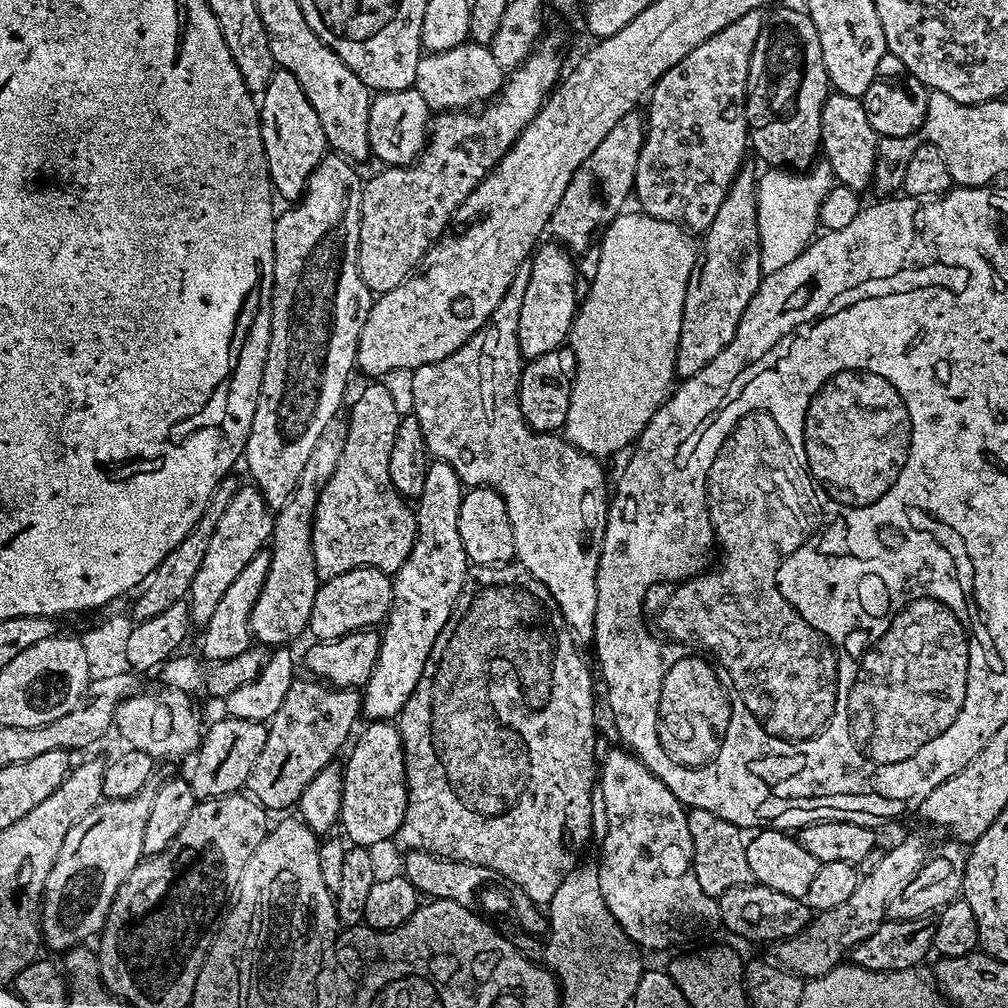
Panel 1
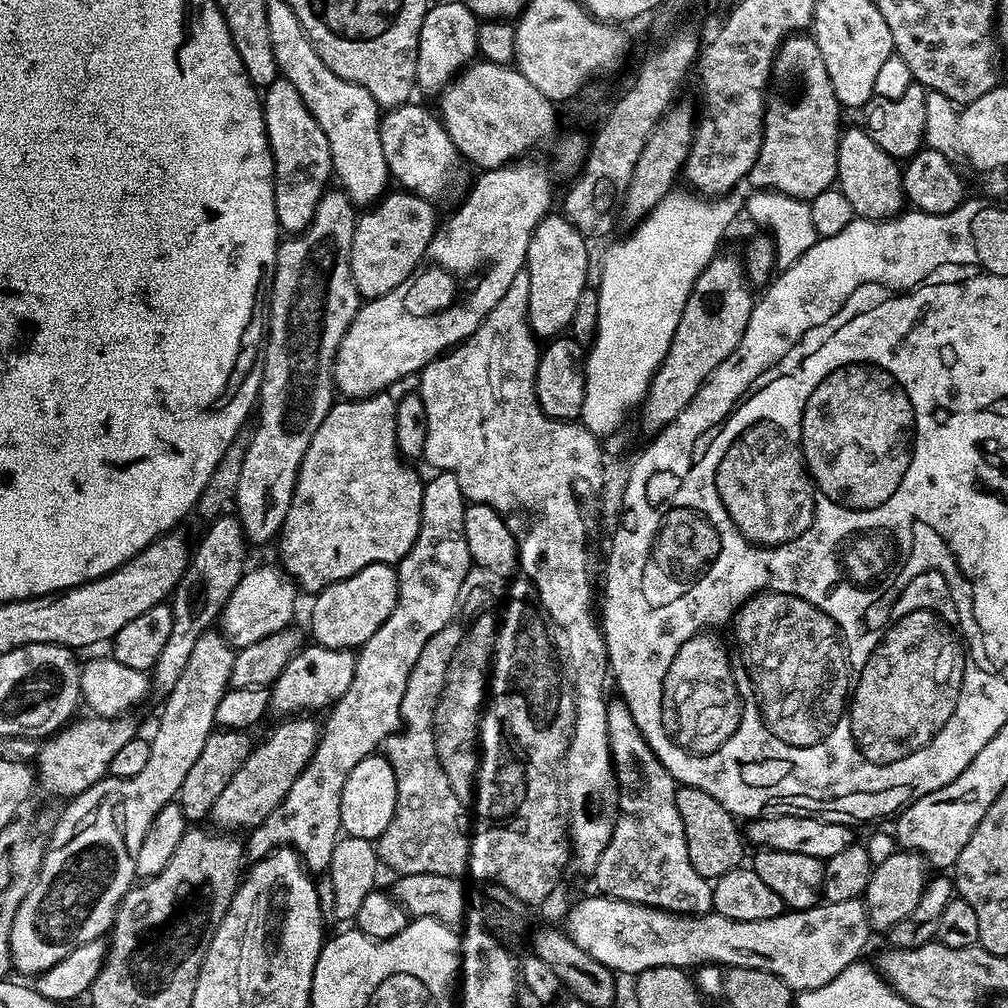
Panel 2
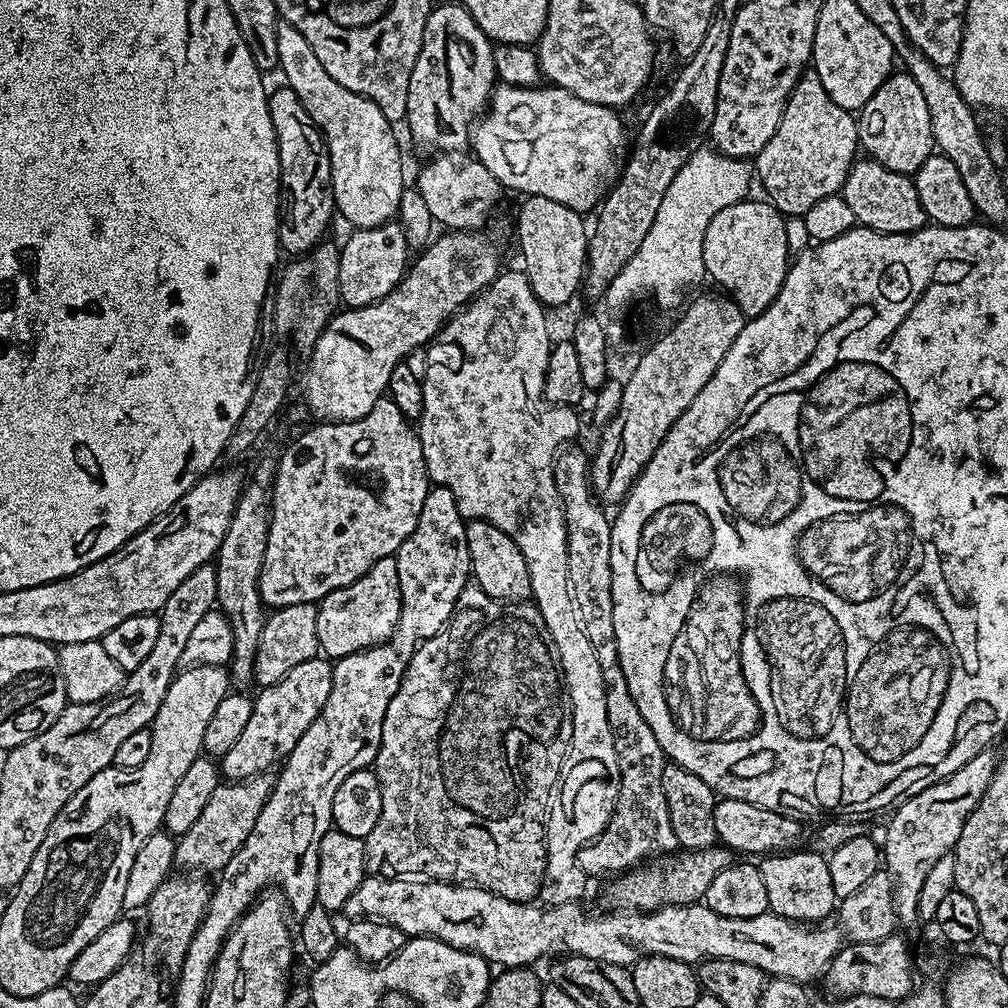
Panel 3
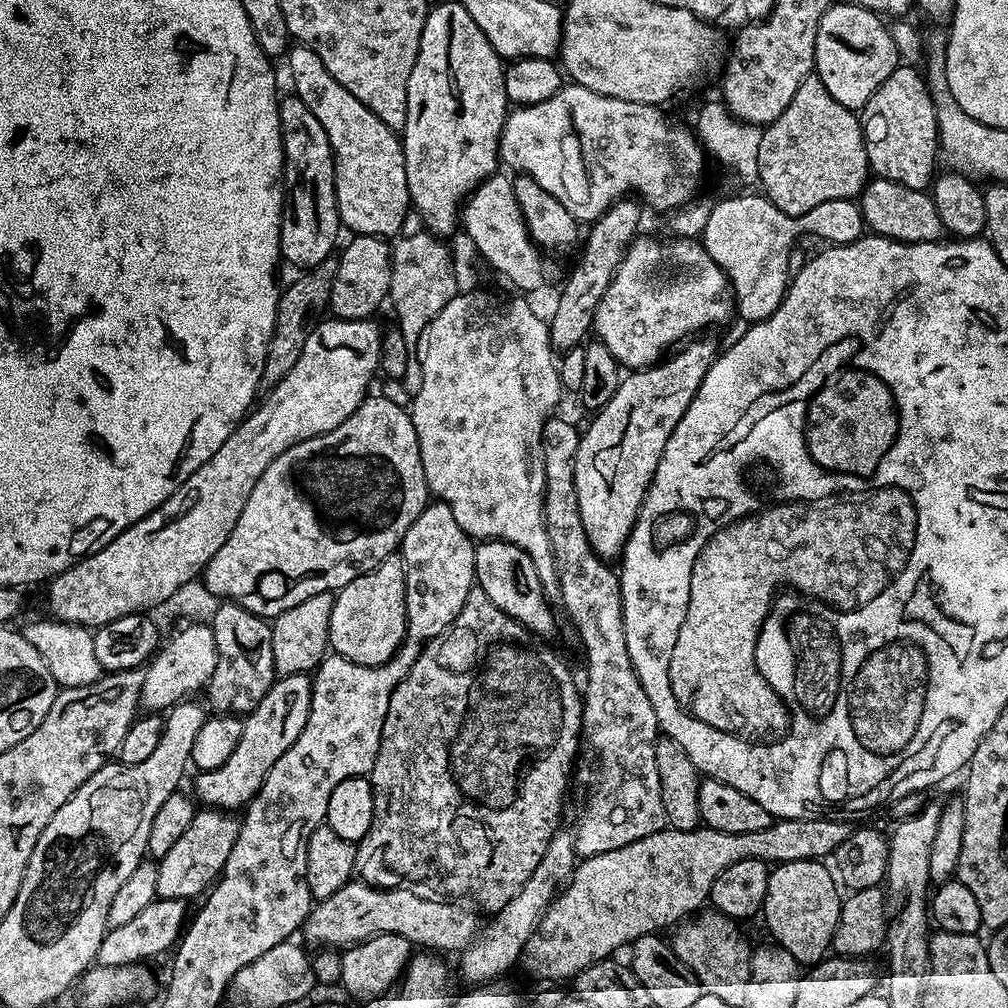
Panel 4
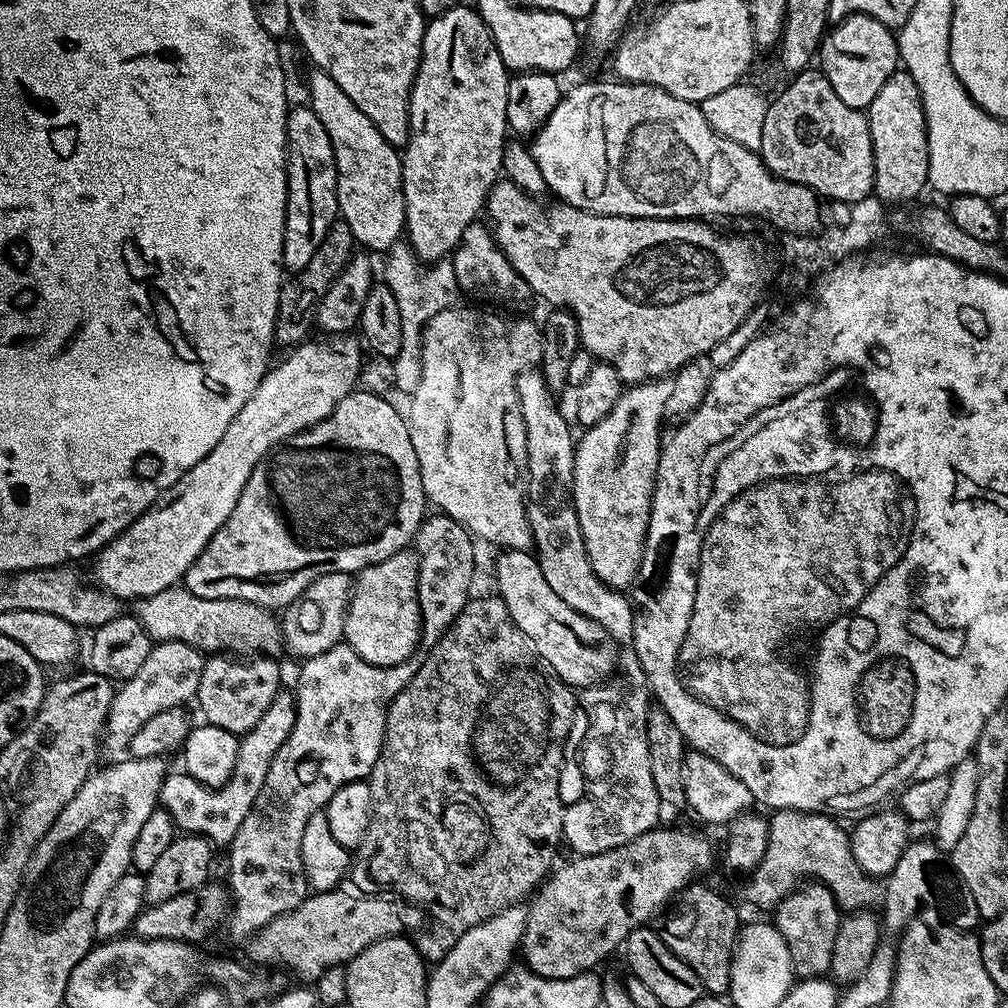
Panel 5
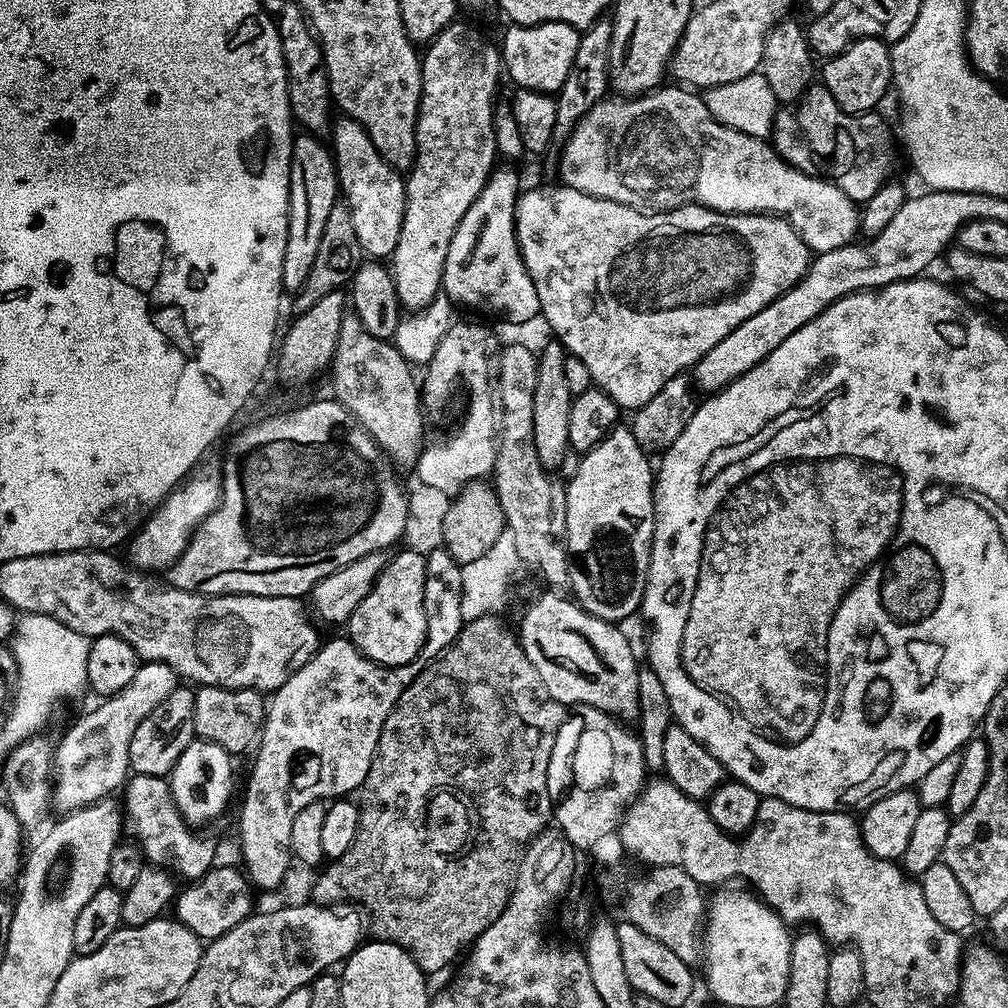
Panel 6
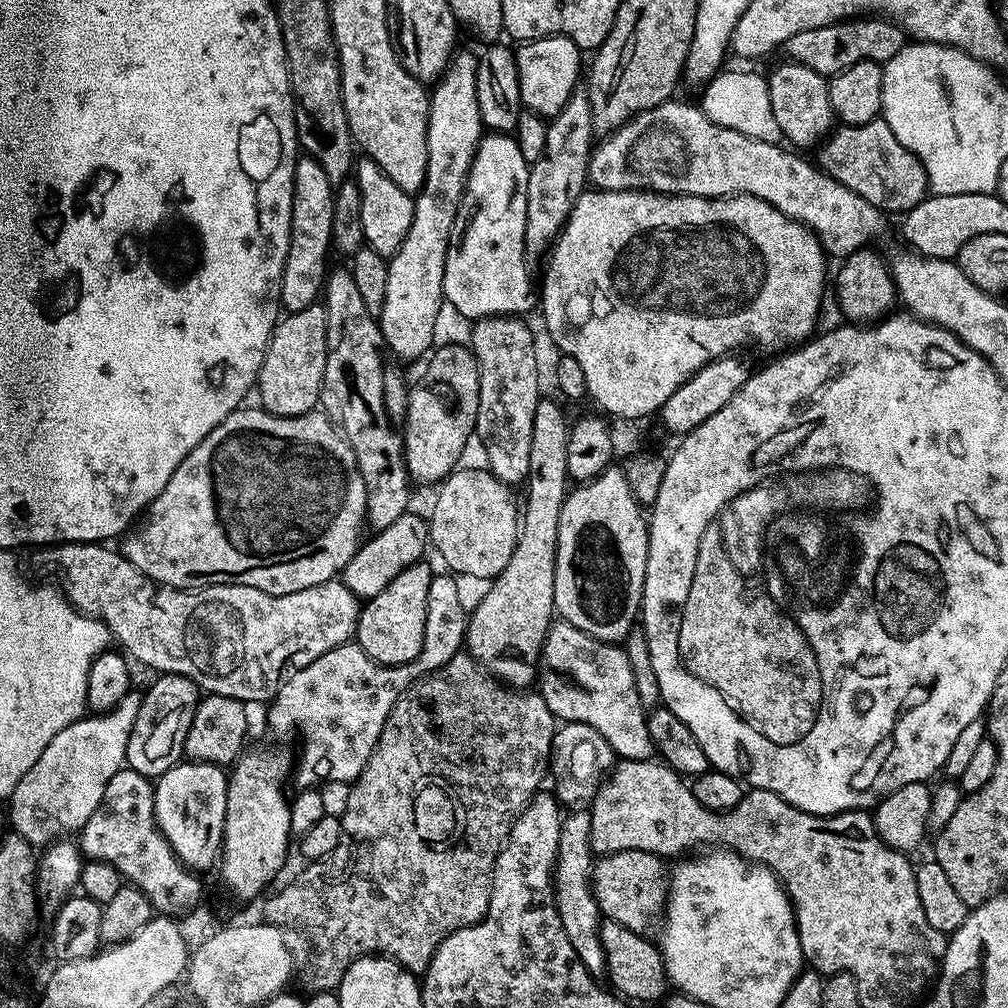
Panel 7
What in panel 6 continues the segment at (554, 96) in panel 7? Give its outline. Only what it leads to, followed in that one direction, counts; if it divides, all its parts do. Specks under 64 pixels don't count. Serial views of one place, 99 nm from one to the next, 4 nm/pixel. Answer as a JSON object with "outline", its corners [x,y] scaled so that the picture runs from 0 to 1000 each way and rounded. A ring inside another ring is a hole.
{"outline":[[[525,24],[505,27],[498,43],[498,67],[513,88],[525,87],[531,91],[551,93],[556,90],[562,73],[569,62],[569,50],[573,50],[575,32],[563,24]]]}

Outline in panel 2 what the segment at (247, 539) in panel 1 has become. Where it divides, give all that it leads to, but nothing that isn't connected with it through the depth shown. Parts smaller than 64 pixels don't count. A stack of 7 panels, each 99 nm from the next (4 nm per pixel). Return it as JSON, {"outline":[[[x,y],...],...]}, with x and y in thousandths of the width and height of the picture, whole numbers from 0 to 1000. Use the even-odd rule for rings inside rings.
{"outline":[[[219,510],[205,521],[198,541],[193,541],[185,565],[175,585],[169,592],[172,619],[169,620],[169,633],[165,633],[165,641],[161,641],[161,649],[157,649],[157,657],[149,668],[149,679],[159,688],[173,685],[173,677],[181,673],[181,665],[185,665],[185,657],[188,657],[188,649],[192,649],[192,641],[202,627],[207,626],[217,616],[218,606],[230,591],[244,566],[242,560],[242,544],[244,537],[238,521],[238,514],[233,510]]]}

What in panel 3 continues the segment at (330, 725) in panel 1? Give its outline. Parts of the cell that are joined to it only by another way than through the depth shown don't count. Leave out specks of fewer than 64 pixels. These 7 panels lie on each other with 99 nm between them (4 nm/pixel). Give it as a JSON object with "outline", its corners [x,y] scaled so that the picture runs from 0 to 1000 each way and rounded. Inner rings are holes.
{"outline":[[[266,768],[249,770],[246,774],[219,776],[208,796],[204,796],[204,804],[200,804],[196,815],[176,832],[175,857],[194,867],[217,866],[224,855],[236,847],[240,835],[248,831],[248,823],[252,823],[252,815],[256,815],[256,808],[260,808],[260,800],[264,800],[271,779],[271,771]]]}

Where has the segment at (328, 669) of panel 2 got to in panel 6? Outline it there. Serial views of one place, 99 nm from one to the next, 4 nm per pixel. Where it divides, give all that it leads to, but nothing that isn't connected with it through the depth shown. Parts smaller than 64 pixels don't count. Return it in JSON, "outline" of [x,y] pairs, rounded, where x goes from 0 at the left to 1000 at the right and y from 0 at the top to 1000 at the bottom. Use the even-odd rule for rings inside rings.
{"outline":[[[132,769],[122,779],[121,821],[143,847],[148,858],[164,862],[183,875],[200,872],[215,856],[214,833],[201,829],[184,813],[171,791],[170,777],[162,770]]]}

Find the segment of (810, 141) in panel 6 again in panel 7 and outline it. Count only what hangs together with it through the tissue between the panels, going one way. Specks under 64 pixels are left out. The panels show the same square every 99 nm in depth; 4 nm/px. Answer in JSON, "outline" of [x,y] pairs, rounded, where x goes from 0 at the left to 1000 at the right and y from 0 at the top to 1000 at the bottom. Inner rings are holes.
{"outline":[[[876,117],[830,126],[813,144],[813,151],[812,163],[816,170],[835,181],[835,185],[847,188],[852,194],[859,196],[859,200],[878,212],[899,211],[922,193],[921,174],[915,161],[906,151],[899,149],[891,137],[887,137],[887,129],[883,129]]]}

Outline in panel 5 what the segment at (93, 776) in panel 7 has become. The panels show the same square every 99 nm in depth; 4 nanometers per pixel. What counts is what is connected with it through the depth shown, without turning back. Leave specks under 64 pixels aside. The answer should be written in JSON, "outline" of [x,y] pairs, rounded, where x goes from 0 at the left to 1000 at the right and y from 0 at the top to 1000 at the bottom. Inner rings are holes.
{"outline":[[[165,635],[156,638],[149,645],[145,657],[141,657],[141,665],[118,680],[116,688],[111,693],[110,704],[104,718],[101,736],[107,743],[122,747],[127,738],[137,728],[137,724],[153,708],[161,708],[161,704],[177,702],[193,691],[196,677],[200,677],[200,665],[204,651],[196,643],[189,643],[176,635]]]}

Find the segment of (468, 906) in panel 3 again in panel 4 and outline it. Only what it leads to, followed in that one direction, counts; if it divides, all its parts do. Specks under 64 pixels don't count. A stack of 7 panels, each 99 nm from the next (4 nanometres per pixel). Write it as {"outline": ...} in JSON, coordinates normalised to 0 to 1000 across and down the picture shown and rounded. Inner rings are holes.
{"outline":[[[350,871],[339,883],[335,883],[335,887],[311,896],[310,906],[301,919],[300,929],[313,937],[313,938],[340,942],[358,937],[368,929],[395,927],[410,938],[417,939],[418,937],[421,939],[418,941],[428,942],[433,946],[459,945],[474,928],[473,906],[467,900],[459,901],[456,898],[459,896],[439,892],[428,893],[427,890],[416,889],[405,881],[368,881],[356,871]]]}

